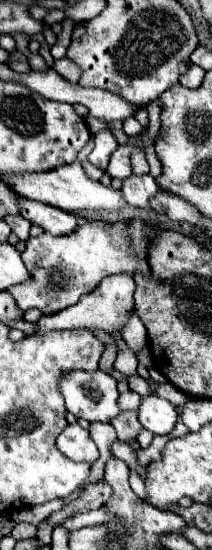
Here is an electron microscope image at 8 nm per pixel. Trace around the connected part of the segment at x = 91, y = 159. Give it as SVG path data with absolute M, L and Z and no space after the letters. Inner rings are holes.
M110 131L96 133L96 137L94 137L94 149L88 155L86 163L92 163L98 169L106 169L108 167L108 159L114 153L116 147L118 147L118 143L116 143L116 139L112 137Z

